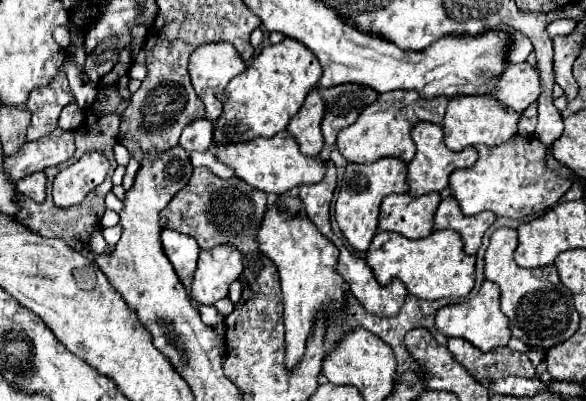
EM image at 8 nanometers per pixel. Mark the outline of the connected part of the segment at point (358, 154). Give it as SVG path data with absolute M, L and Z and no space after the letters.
M414 90L384 92L378 96L378 100L374 104L364 108L364 112L358 116L358 120L352 126L344 128L338 134L336 146L348 162L364 164L364 162L376 162L386 156L394 156L404 162L410 162L416 154L416 144L410 138L410 130L418 122L442 124L446 106L448 106L446 96L436 96L432 100L426 100L426 98L418 96L418 92L414 92Z

